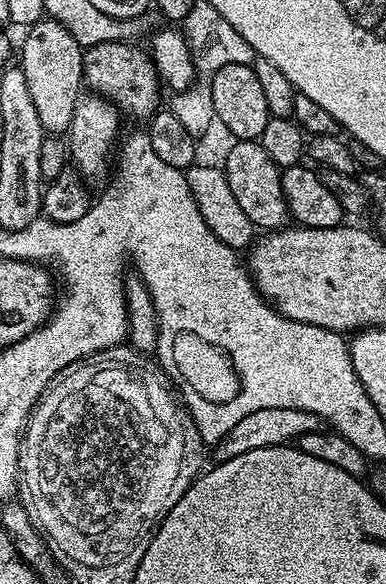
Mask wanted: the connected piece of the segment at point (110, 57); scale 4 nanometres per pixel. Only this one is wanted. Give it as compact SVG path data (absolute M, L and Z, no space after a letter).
M130 42L103 43L84 49L83 80L88 91L103 95L124 115L131 118L150 119L160 109L159 86L161 79L150 53L138 50Z

